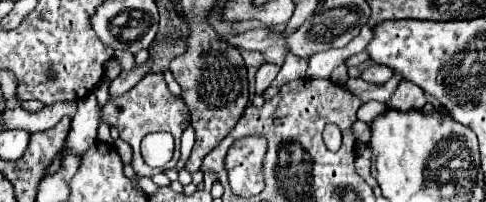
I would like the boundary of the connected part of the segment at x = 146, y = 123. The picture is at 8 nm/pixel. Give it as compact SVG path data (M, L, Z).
M150 73L144 79L140 79L140 83L136 83L128 93L120 95L120 97L108 97L108 103L104 105L104 121L112 127L118 129L120 139L126 141L132 147L132 167L138 175L156 175L162 173L164 169L152 169L146 165L146 161L140 155L140 141L148 135L148 133L156 133L156 131L168 131L174 135L176 141L176 149L174 149L174 157L172 161L166 165L166 169L176 167L178 159L180 159L180 135L182 131L188 127L190 123L190 115L188 115L188 107L182 103L182 99L174 97L168 91L168 85L164 81L162 73Z

